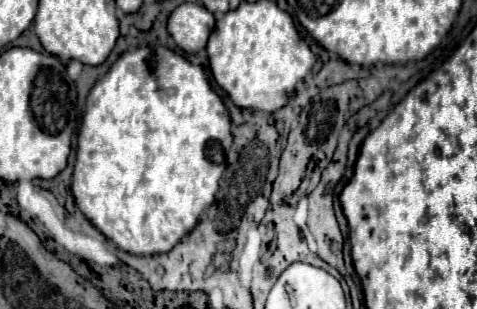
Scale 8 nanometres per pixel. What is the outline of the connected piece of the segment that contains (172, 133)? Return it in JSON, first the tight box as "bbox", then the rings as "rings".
{"bbox":[72,47,232,255],"rings":[[[138,47],[120,55],[120,59],[108,69],[108,73],[96,81],[88,99],[86,99],[86,113],[78,131],[78,155],[72,175],[72,195],[76,207],[92,221],[92,225],[104,233],[106,239],[114,241],[122,251],[132,255],[154,255],[154,253],[168,253],[186,233],[188,227],[198,223],[200,213],[214,201],[220,177],[226,169],[226,149],[232,145],[232,121],[224,101],[216,95],[210,87],[202,67],[192,65],[188,59],[170,51],[166,47]]]}

